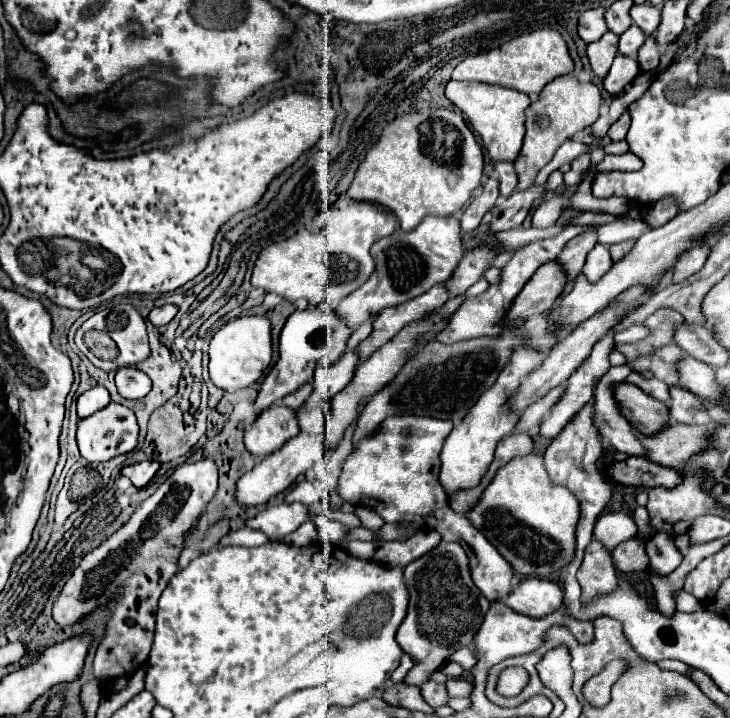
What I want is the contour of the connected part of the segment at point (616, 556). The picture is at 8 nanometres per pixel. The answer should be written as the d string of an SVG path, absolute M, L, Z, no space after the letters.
M633 536L631 540L625 540L619 544L611 556L621 572L646 571L649 567L649 556L645 552L647 538L645 536Z

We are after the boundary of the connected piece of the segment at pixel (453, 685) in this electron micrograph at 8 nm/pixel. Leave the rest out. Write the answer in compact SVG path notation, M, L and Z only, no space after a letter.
M449 678L445 686L447 686L447 692L449 692L451 698L465 698L465 696L469 696L471 690L473 690L473 684L471 684L471 682L459 680L459 678L457 678L457 680Z

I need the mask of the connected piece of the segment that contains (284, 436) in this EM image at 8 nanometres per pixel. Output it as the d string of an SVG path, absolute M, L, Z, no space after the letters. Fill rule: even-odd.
M281 402L271 406L269 410L265 410L249 428L249 432L245 432L245 448L259 460L267 458L271 452L277 452L279 448L283 448L283 444L299 434L299 426L297 426L297 418L295 412L291 408L285 408Z

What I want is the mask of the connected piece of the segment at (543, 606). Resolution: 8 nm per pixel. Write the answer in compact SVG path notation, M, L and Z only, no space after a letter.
M525 578L517 582L513 592L507 596L505 604L531 618L543 618L561 608L563 592L561 588L547 578Z

